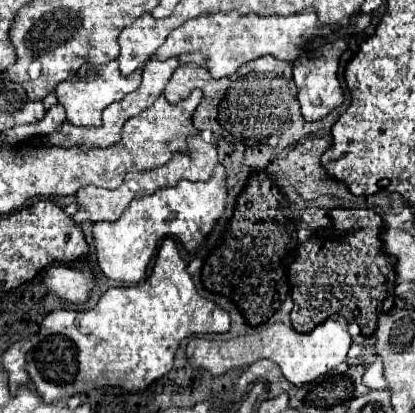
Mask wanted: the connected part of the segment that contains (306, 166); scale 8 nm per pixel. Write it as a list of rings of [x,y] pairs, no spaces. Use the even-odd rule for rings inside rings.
[[[266,55],[266,57],[260,57],[260,59],[254,59],[252,63],[244,63],[244,67],[240,67],[236,73],[232,73],[230,77],[224,77],[224,79],[212,79],[208,75],[208,71],[204,67],[194,67],[194,65],[180,65],[172,79],[168,81],[166,89],[164,89],[164,97],[170,101],[170,103],[176,103],[176,95],[188,95],[188,91],[200,87],[204,91],[204,99],[202,103],[198,105],[198,109],[194,111],[192,115],[192,123],[194,127],[200,131],[200,129],[208,129],[212,131],[214,135],[218,137],[224,137],[226,141],[230,141],[232,145],[236,145],[240,151],[246,153],[246,161],[244,165],[228,165],[226,169],[226,183],[228,183],[228,205],[226,205],[226,213],[232,211],[234,207],[234,199],[236,195],[244,189],[244,183],[250,175],[252,169],[266,169],[268,173],[272,173],[276,177],[276,181],[280,185],[292,185],[306,201],[312,201],[320,195],[334,195],[334,197],[340,197],[340,199],[348,199],[348,201],[358,201],[358,207],[366,207],[366,209],[374,209],[374,207],[386,207],[390,211],[392,209],[392,195],[396,193],[388,193],[388,191],[378,191],[374,195],[364,195],[364,197],[354,197],[348,189],[348,185],[344,181],[336,181],[328,175],[328,171],[324,171],[322,163],[320,163],[320,157],[324,155],[326,149],[332,147],[332,123],[336,121],[336,115],[330,113],[328,119],[320,119],[316,123],[306,123],[302,121],[300,123],[300,105],[298,105],[298,99],[296,99],[296,85],[294,85],[294,79],[292,79],[292,63],[282,63],[282,59],[276,59],[272,55]],[[238,113],[250,113],[250,115],[244,115],[244,119],[236,121],[236,115]]]

